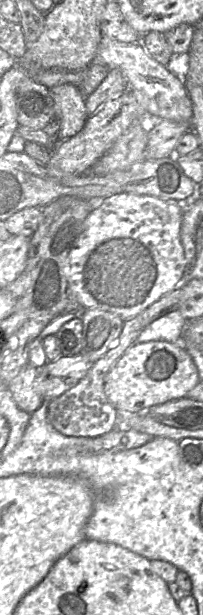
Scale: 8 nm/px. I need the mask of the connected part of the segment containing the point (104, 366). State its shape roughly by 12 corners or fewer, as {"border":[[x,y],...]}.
{"border":[[140,313],[85,377],[50,401],[61,434],[98,437],[116,428],[105,377],[143,330]]}

